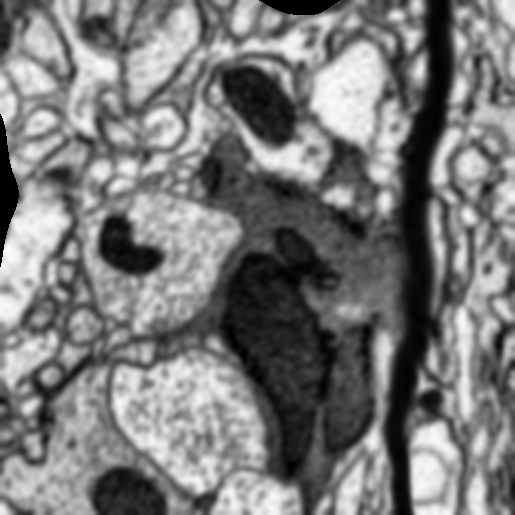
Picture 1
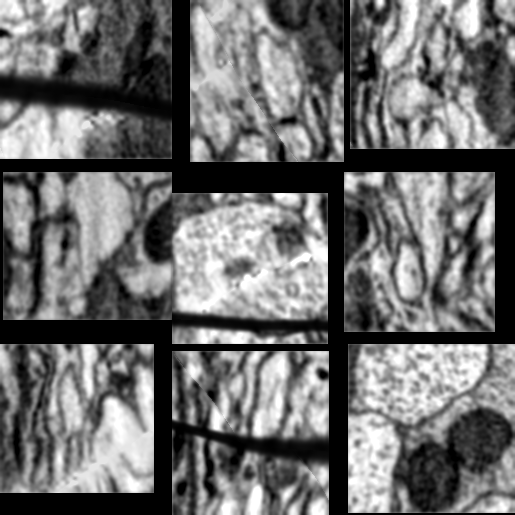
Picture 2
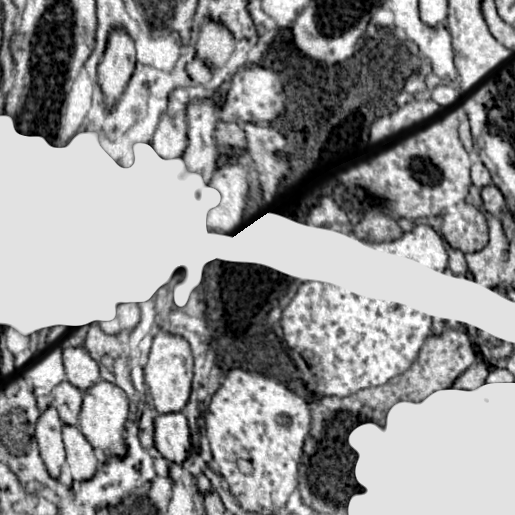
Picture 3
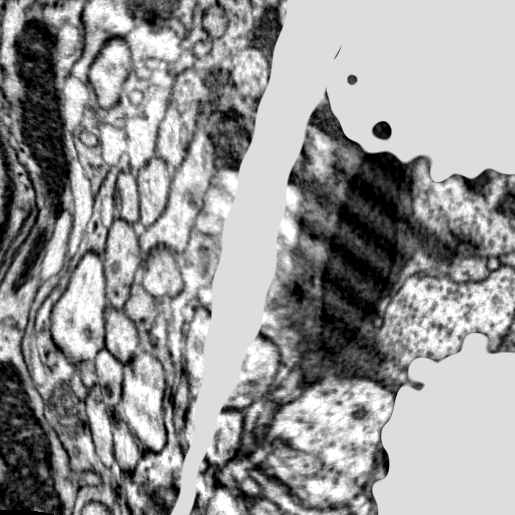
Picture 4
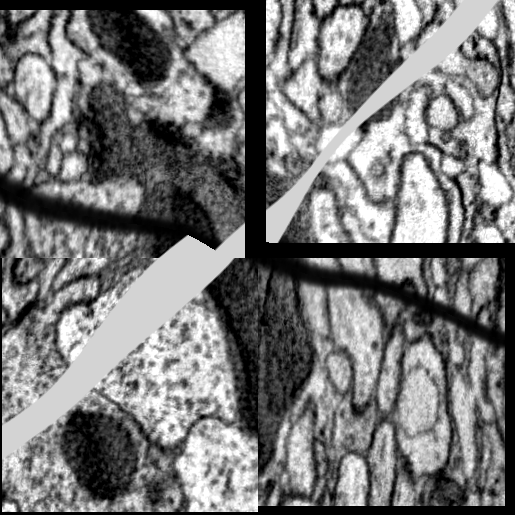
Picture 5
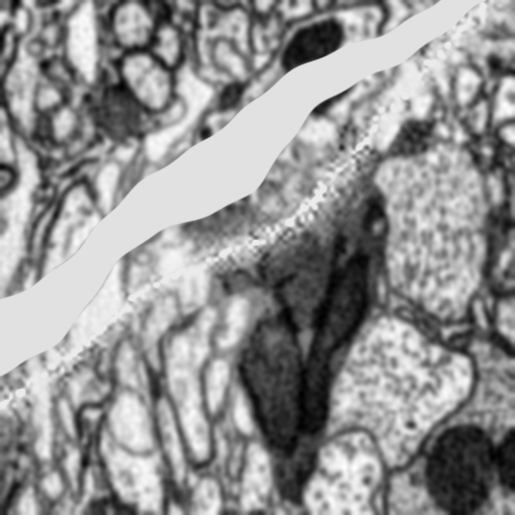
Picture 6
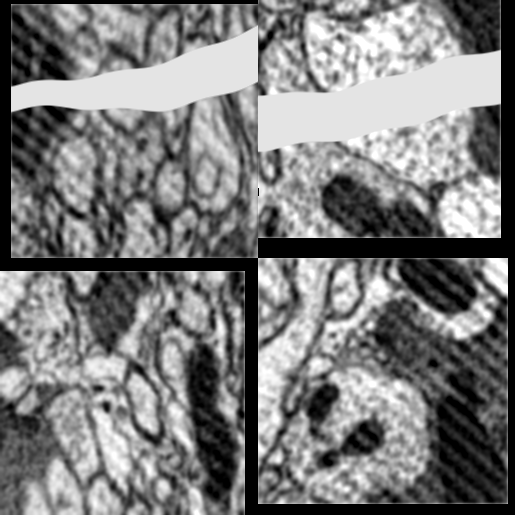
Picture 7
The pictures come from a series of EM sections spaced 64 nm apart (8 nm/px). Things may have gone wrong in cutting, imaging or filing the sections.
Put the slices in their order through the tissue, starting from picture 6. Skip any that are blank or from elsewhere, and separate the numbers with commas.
6, 5, 1, 2, 7, 4, 3

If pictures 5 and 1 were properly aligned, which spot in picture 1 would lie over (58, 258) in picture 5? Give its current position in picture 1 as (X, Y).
(111, 324)

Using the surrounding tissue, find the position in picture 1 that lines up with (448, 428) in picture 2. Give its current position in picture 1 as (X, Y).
(161, 494)

